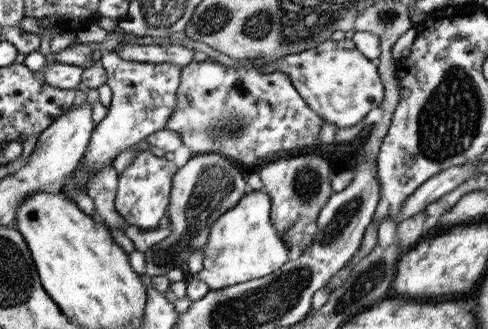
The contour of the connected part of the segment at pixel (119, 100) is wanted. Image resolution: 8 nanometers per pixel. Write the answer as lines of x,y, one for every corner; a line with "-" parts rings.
99,51
102,57
100,63
106,68
107,82
106,85
112,90
112,104
96,127
94,127
93,137
90,137
89,147
82,157
81,164
78,165
74,172
74,179
68,187
61,189
72,202
76,201
76,190
88,189
88,178
94,170
112,166
114,159
122,151
133,148
140,143
142,139
152,136
154,133
166,129
166,123
170,120
170,115
176,111
177,92
181,85
181,69
174,63
146,63
139,61
128,61
122,59
114,51

